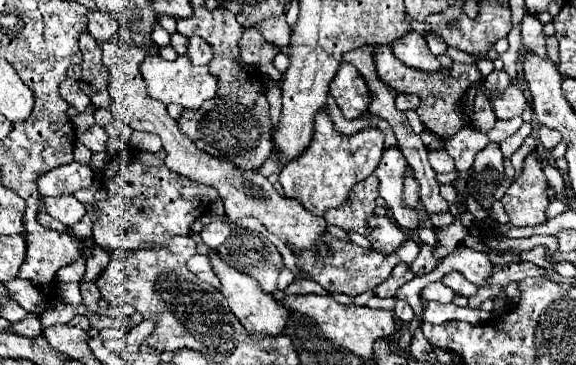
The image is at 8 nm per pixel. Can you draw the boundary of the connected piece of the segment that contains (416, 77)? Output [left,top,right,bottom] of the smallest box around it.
[376,46,482,138]

